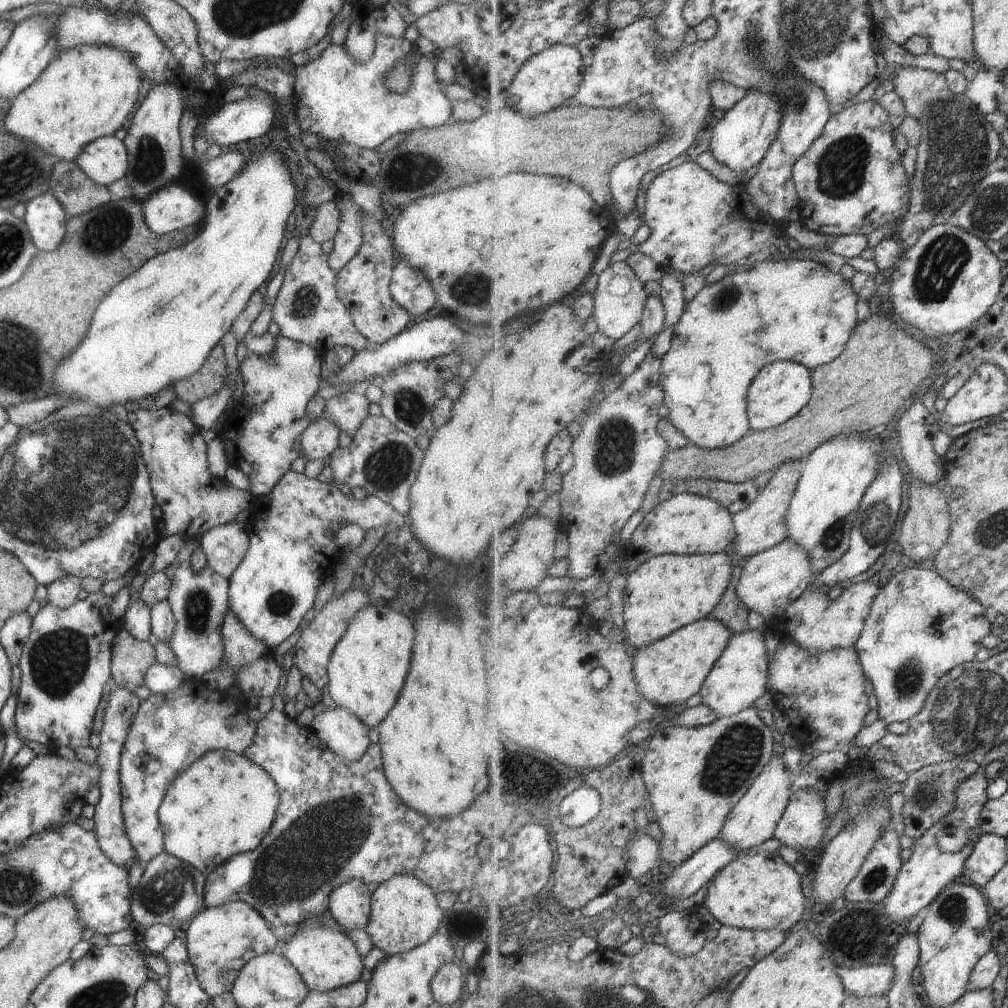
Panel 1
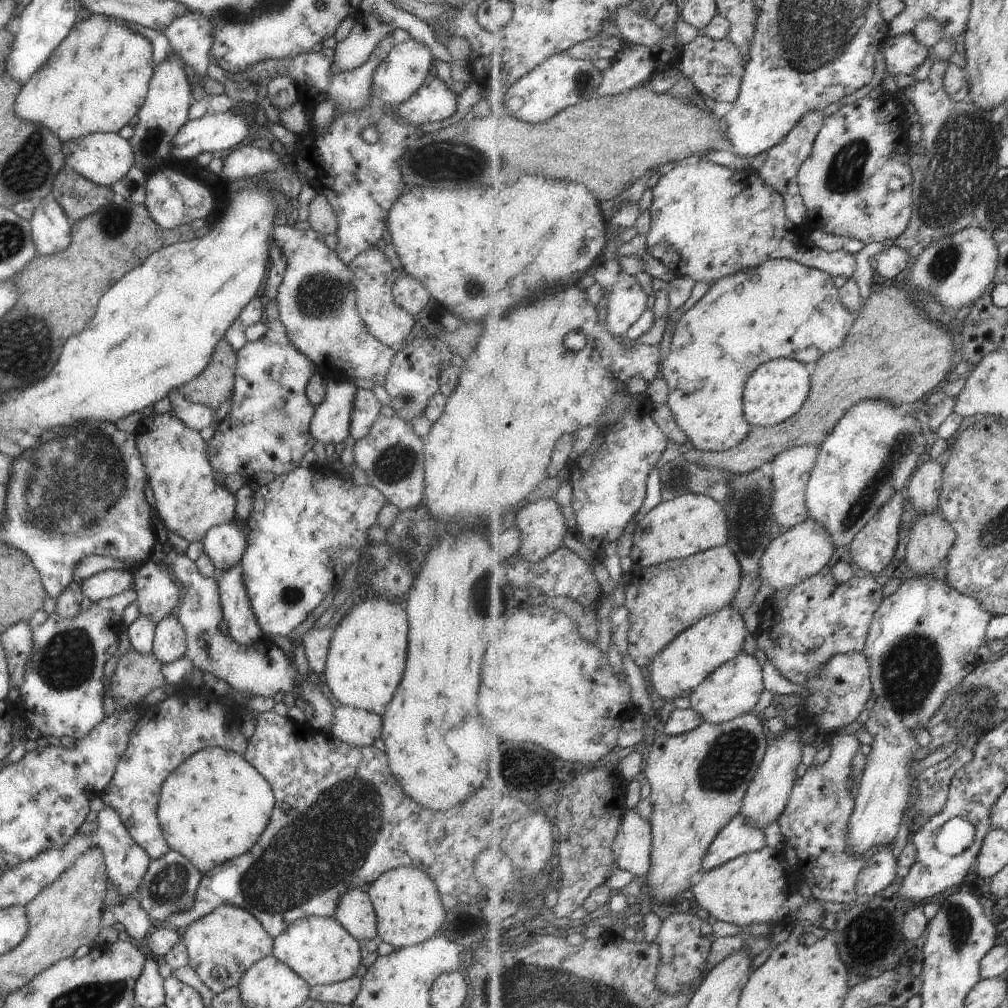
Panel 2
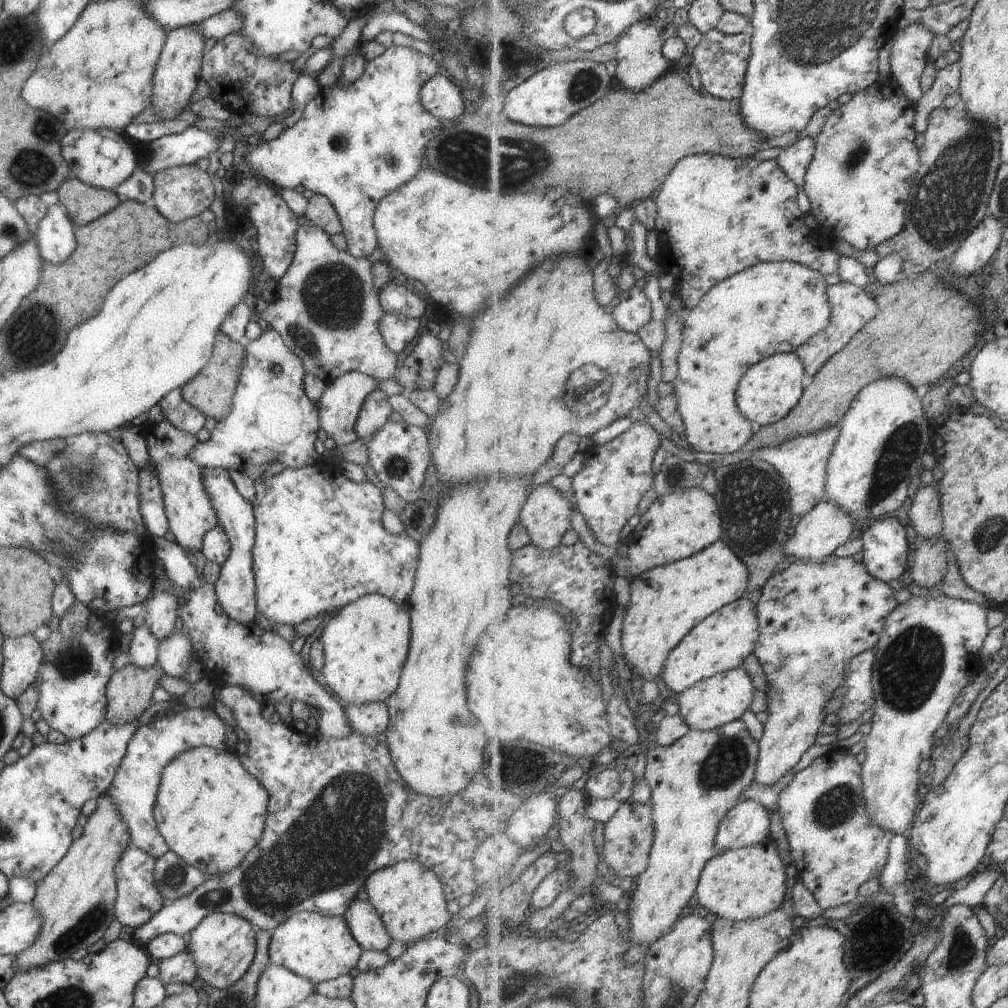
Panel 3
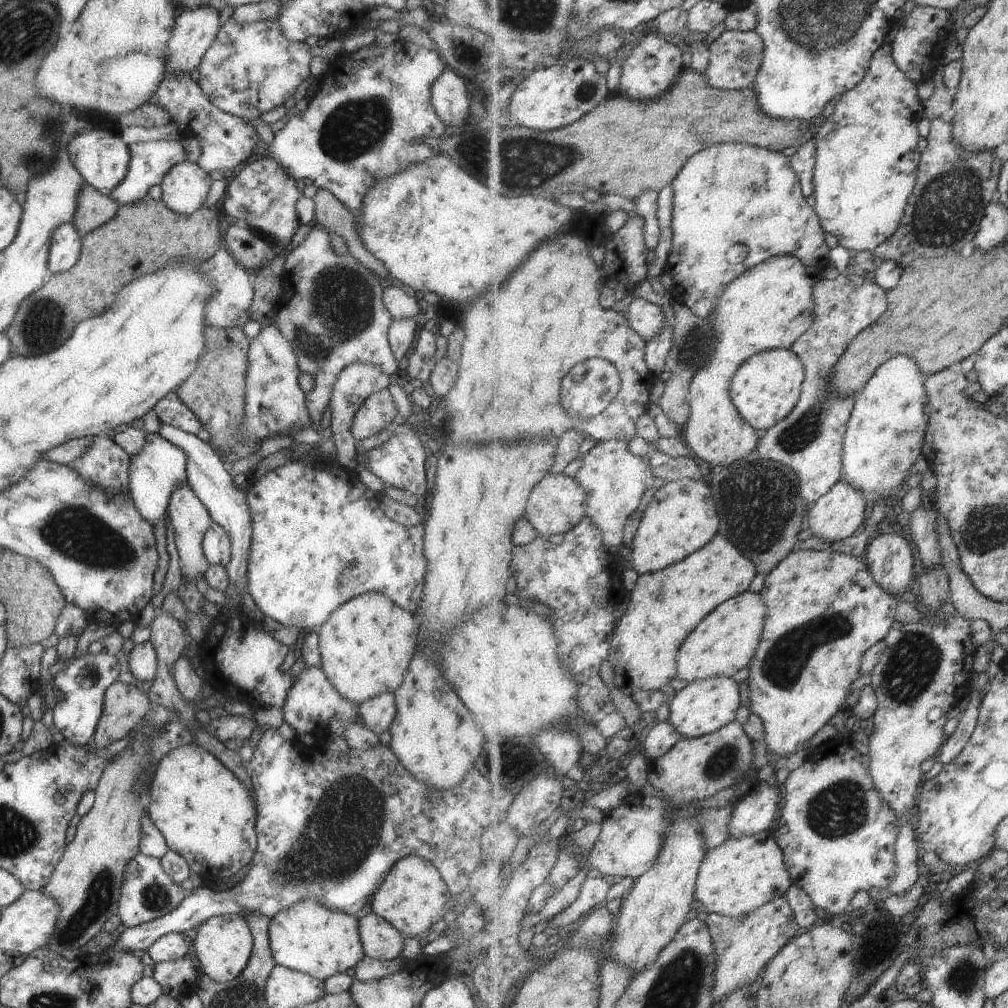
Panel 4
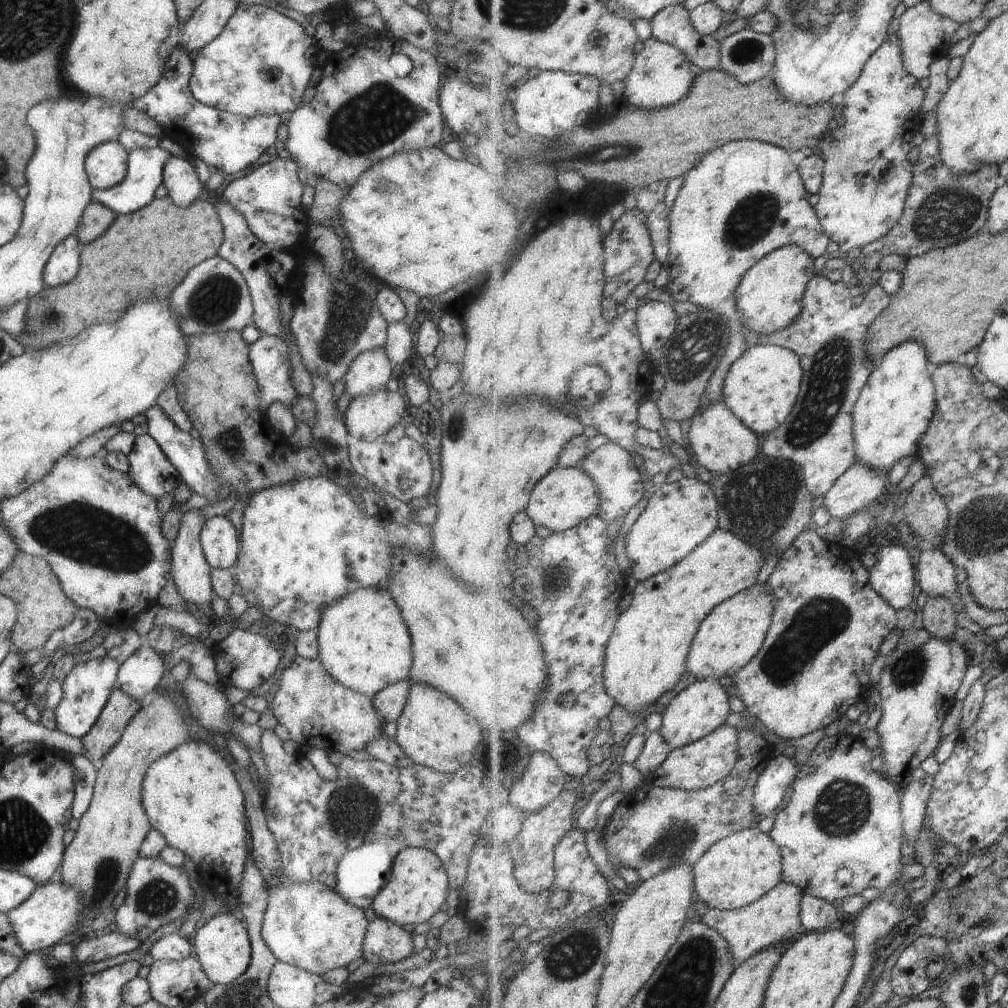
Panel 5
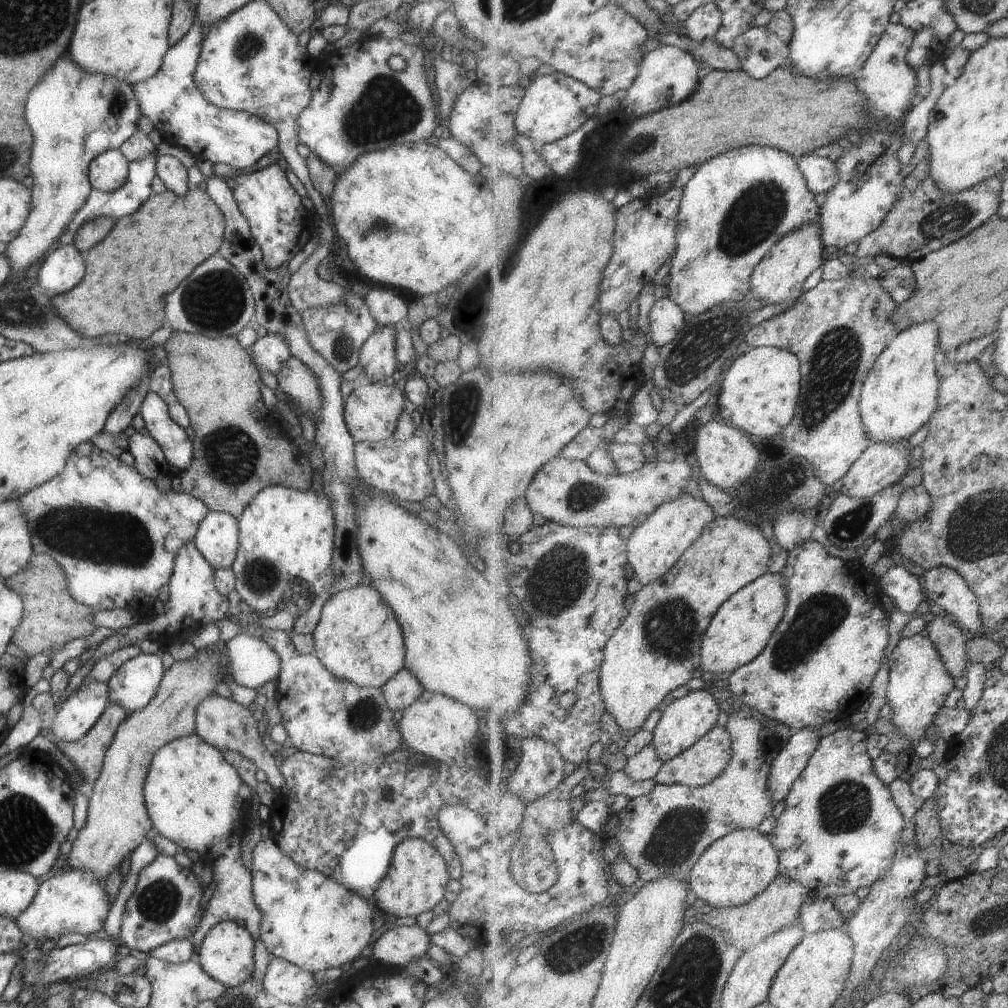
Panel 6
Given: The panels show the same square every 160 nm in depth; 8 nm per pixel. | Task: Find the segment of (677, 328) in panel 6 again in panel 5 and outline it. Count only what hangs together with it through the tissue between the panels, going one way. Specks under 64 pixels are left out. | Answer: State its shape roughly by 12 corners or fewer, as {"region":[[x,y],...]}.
{"region":[[671,304],[639,306],[637,330],[655,357],[677,330]]}

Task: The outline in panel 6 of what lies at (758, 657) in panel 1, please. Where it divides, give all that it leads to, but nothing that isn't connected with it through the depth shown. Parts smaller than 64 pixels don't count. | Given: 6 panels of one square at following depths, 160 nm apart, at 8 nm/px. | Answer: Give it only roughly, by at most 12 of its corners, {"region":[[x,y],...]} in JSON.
{"region":[[712,689],[691,691],[662,712],[653,745],[663,763],[717,727]]}

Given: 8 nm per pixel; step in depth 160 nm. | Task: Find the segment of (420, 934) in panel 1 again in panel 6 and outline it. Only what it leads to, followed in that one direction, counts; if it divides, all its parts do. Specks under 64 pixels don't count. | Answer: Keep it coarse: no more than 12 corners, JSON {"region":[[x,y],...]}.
{"region":[[405,838],[373,894],[394,918],[442,900],[445,862],[431,844]]}

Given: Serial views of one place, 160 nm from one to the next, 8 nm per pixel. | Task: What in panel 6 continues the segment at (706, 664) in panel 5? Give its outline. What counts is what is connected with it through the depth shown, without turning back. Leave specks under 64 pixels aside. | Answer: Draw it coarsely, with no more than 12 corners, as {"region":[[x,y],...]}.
{"region":[[781,573],[764,575],[713,616],[701,673],[756,660],[788,608]]}

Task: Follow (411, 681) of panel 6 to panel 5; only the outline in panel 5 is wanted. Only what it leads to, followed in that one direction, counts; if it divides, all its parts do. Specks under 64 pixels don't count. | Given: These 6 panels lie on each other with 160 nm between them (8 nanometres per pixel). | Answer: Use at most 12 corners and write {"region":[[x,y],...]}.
{"region":[[410,680],[381,688],[371,699],[381,725],[395,722]]}

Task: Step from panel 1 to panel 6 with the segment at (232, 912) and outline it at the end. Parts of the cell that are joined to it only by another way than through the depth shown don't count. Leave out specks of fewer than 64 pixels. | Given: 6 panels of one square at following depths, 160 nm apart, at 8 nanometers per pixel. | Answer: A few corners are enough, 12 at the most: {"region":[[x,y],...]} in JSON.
{"region":[[235,921],[210,927],[195,961],[237,986],[251,978],[254,940]]}

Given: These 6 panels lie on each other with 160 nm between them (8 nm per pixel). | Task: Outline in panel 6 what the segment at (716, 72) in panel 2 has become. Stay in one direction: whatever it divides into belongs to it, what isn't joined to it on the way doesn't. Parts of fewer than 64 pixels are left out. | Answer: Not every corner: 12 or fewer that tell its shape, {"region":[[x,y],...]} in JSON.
{"region":[[767,27],[737,36],[742,71],[763,79],[788,66],[791,50]]}

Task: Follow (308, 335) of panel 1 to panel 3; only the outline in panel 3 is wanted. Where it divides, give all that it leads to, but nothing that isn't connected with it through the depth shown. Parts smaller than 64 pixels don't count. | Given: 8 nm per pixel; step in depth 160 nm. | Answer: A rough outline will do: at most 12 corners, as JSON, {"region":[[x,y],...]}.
{"region":[[299,225],[263,318],[306,373],[395,376],[371,259]]}

